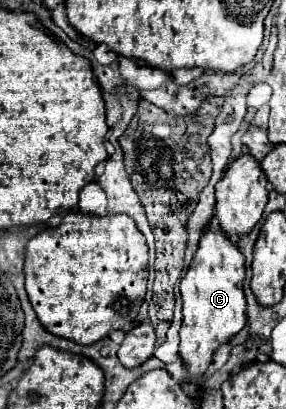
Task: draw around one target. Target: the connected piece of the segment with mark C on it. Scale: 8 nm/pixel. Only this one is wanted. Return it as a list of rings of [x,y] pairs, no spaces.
[[[204,227],[198,249],[194,253],[194,259],[186,271],[186,277],[180,283],[180,295],[182,295],[182,329],[180,329],[180,355],[184,359],[184,365],[190,373],[190,377],[198,377],[206,373],[208,365],[212,363],[214,351],[222,345],[228,343],[232,335],[236,335],[244,325],[246,325],[246,297],[244,297],[244,277],[246,277],[246,267],[244,267],[244,255],[236,243],[230,241],[222,229],[208,229]]]

